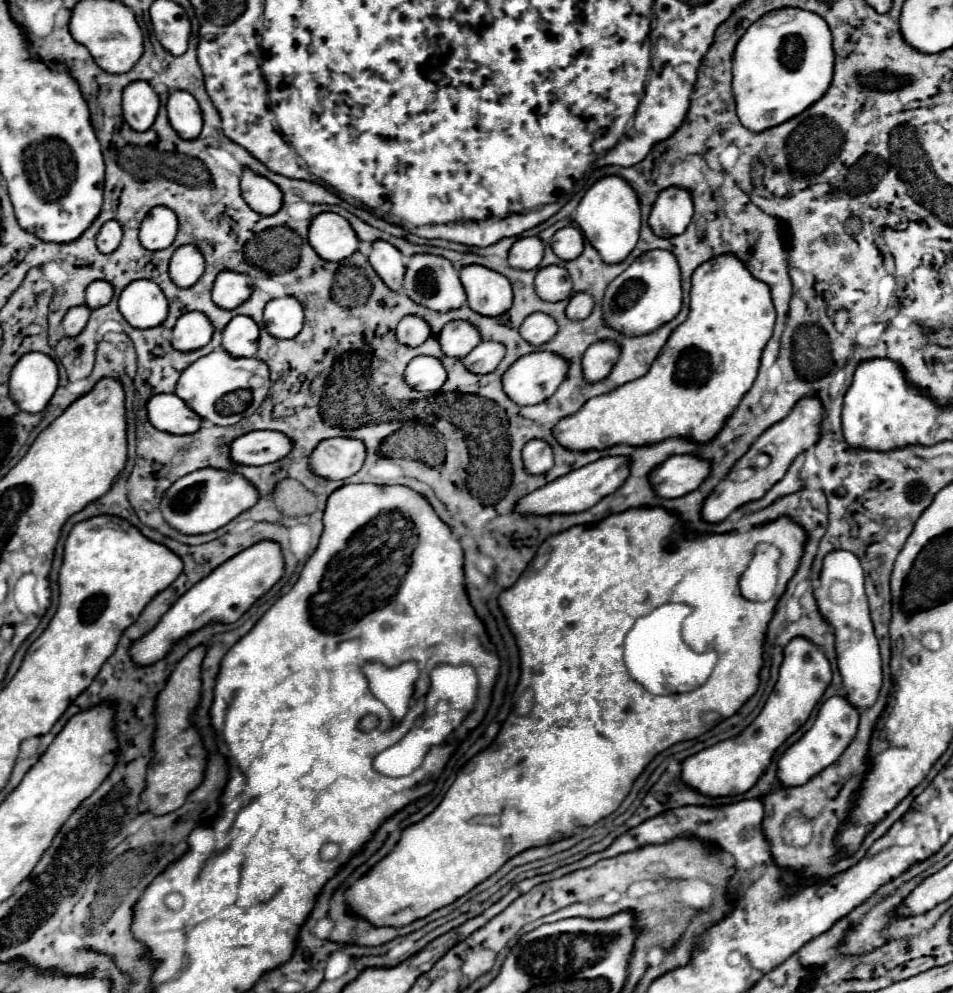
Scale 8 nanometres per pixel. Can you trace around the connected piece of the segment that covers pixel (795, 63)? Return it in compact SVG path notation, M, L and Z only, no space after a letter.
M776 9L748 27L734 51L732 93L740 123L752 133L776 127L814 105L832 83L834 50L824 19L804 9Z

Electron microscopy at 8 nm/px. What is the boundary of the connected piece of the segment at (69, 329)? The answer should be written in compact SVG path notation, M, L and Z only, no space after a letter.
M86 305L72 307L62 319L62 327L64 327L66 337L76 337L86 327L88 317L90 317L90 309Z

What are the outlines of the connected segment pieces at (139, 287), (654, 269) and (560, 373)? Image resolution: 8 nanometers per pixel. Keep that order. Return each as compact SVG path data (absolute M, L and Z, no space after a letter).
M148 279L132 281L118 299L122 317L136 329L158 327L168 315L168 301L160 287Z
M656 249L640 255L622 275L608 283L602 297L602 319L606 327L622 335L642 337L672 321L680 313L680 307L680 267L676 267L676 259L672 259L670 251Z
M548 351L520 357L502 375L504 393L520 407L546 401L562 383L568 363Z

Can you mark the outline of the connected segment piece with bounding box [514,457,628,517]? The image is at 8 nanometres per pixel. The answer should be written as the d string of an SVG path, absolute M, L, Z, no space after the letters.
M604 457L598 459L596 463L590 463L582 469L576 469L536 491L532 491L530 495L522 497L514 511L520 515L538 515L538 517L546 517L546 515L568 515L568 513L580 513L586 511L588 507L596 505L602 497L610 495L612 491L616 491L616 487L620 487L620 483L624 483L624 479L628 477L628 459L624 457Z

